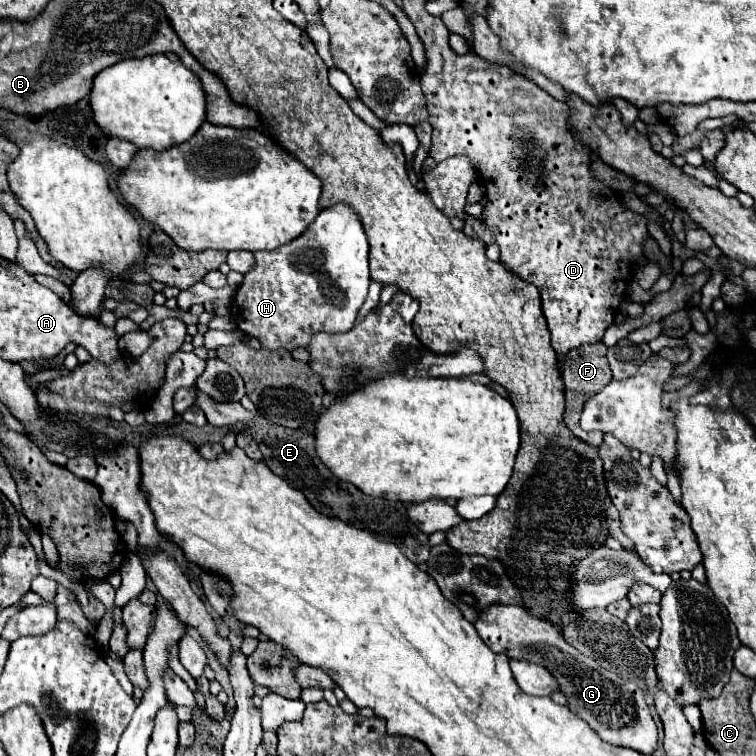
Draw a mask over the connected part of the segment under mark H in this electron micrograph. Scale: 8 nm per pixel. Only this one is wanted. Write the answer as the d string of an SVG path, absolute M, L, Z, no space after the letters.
M346 202L342 204L336 204L336 206L330 206L330 208L324 208L318 218L308 226L308 230L304 234L300 234L298 238L294 238L292 242L276 248L276 250L262 250L262 252L254 252L254 258L256 258L256 268L252 268L248 274L244 274L244 282L240 284L240 288L236 290L236 296L230 304L230 314L232 314L232 320L234 324L246 332L248 336L256 336L260 340L262 346L266 348L272 348L272 350L278 350L278 348L286 348L286 350L292 350L296 346L306 346L310 342L310 334L312 332L330 332L330 334L338 334L338 332L348 332L352 326L354 326L354 320L358 316L358 310L368 294L368 284L370 284L370 266L368 266L368 240L366 240L366 232L364 232L364 226L360 222L360 216L356 214L356 210L352 206L348 206Z

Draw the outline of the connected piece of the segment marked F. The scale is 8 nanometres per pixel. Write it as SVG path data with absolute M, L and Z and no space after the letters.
M588 344L588 346L578 346L576 350L570 350L564 358L564 386L566 386L566 412L564 412L564 422L570 428L570 432L580 438L582 442L590 444L590 446L600 446L604 434L600 432L584 432L578 424L584 402L588 402L588 398L592 398L594 394L598 394L610 380L612 380L612 372L606 360L606 346L604 344Z

